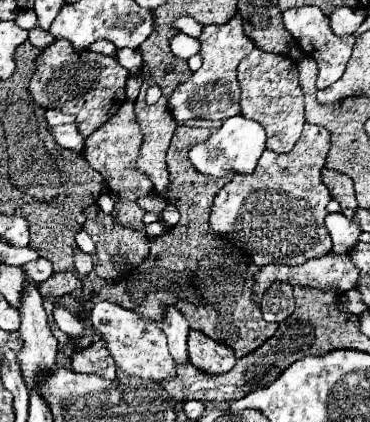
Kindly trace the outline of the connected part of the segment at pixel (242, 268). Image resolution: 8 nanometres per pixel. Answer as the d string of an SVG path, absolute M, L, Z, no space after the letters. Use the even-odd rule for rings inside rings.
M179 125L175 129L167 151L171 183L165 199L177 201L181 219L167 235L147 239L149 255L141 261L141 265L137 265L137 269L117 281L105 283L99 293L91 293L83 305L81 317L87 319L97 301L113 301L125 309L141 313L145 319L161 323L165 309L173 305L175 309L181 309L191 329L231 347L237 353L237 359L241 359L271 339L277 331L277 323L265 323L259 305L253 301L253 277L257 275L257 265L253 265L253 259L233 241L215 235L209 229L209 213L215 195L233 177L233 173L227 173L225 177L209 177L205 173L197 173L193 165L189 165L189 149L201 141L207 141L209 135L211 131L203 127Z

